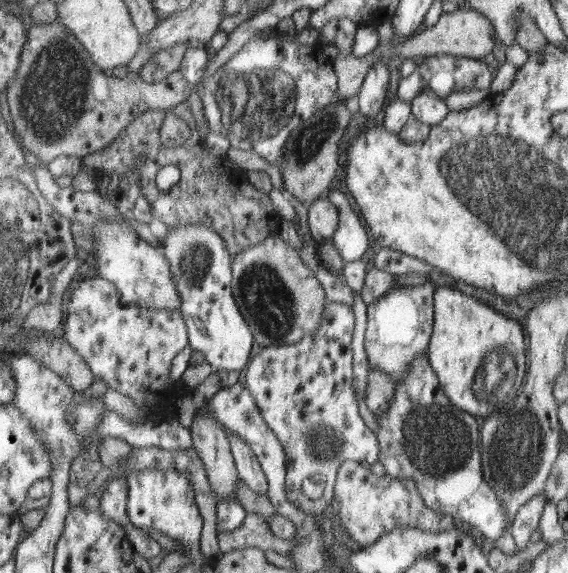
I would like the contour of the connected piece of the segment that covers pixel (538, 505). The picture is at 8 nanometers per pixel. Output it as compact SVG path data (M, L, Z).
M543 490L537 496L528 500L514 516L511 536L514 538L518 551L527 548L531 534L540 524L546 501L546 494Z

